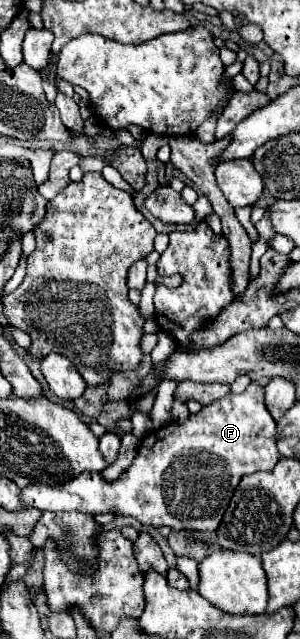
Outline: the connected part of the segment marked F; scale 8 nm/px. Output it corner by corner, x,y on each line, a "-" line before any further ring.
250,383
246,387
244,393
240,395
226,395
224,399
220,401
214,401
206,407
202,407
202,411
198,415
190,415
190,419
186,423
168,423
164,425
162,429
156,429
156,431
150,431
144,439
142,439
142,445
138,449
138,455
134,459
134,463
116,479
116,481
106,481
100,473
90,473
90,471
84,471
80,475
76,475
74,479
70,479
68,483
62,483
62,485
56,485
56,487
48,487
44,483
36,483
36,485
28,485
20,491
20,501
24,503
24,507
34,507
38,511
82,511
82,513
116,513
116,515
130,515
134,519
138,519
140,523
144,525
152,525
152,527
162,527
162,525
168,525
172,529
192,529
192,531
216,531
216,527
220,525
220,519
232,499
232,491
238,487
240,479
248,473
256,473
256,471
268,471
272,469
276,463
280,461
280,453
276,449
276,421
272,419
272,415
268,413
266,405
264,405
264,387
260,387
258,383

